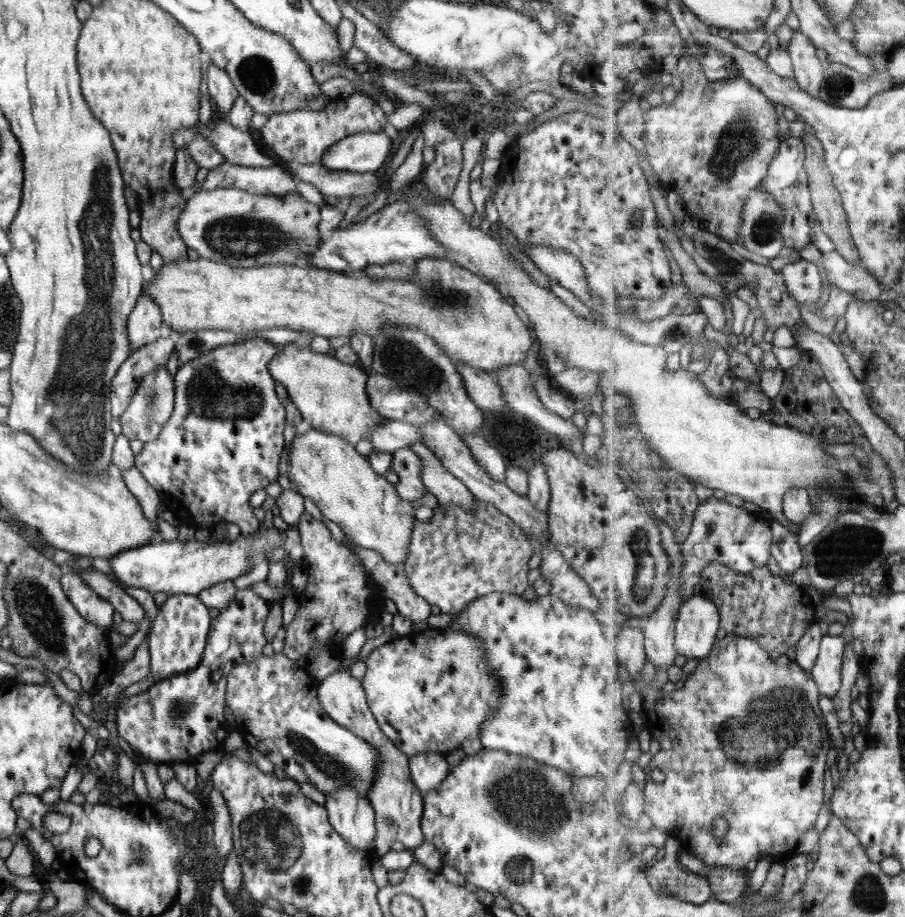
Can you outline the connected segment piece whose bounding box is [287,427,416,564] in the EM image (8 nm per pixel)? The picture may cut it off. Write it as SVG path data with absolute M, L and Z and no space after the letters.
M307 427L302 435L296 435L290 442L288 452L287 476L298 493L312 500L332 522L336 522L345 536L362 548L375 550L390 564L405 563L408 559L408 547L412 539L412 527L416 522L413 506L409 501L400 498L394 485L388 482L385 474L380 474L370 467L370 461L356 451L351 442L339 436L329 435Z

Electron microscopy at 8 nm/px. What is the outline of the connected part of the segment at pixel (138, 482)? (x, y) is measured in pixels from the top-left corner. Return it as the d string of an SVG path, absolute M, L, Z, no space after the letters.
M132 466L130 470L124 470L122 475L129 492L134 494L143 508L146 519L155 521L158 506L162 503L158 492L143 478L143 474L138 472L136 466Z

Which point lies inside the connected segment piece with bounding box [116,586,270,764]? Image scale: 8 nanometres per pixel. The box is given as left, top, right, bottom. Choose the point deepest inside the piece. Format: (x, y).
(181, 717)

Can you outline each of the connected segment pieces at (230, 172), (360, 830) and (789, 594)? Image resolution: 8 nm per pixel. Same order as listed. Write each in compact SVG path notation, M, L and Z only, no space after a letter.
M222 163L210 174L218 172L218 180L214 186L222 188L237 188L255 195L280 195L299 193L290 173L278 164L271 167L249 167L232 163Z
M338 787L328 793L324 806L334 831L352 847L360 851L374 848L375 812L369 799L352 787Z
M718 560L705 568L700 582L701 594L720 606L723 628L730 633L747 636L764 645L769 651L786 654L818 623L818 603L810 597L808 589L778 576L768 566L760 566L754 572L740 572Z

